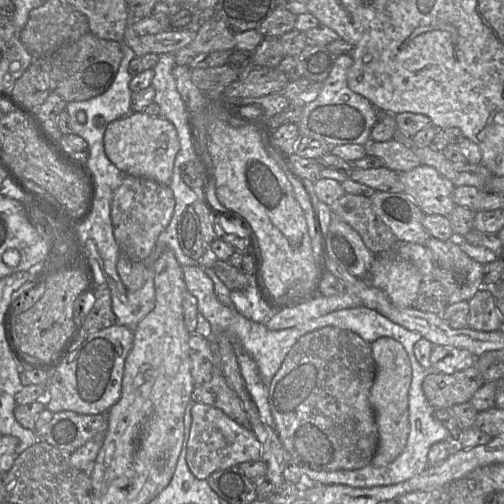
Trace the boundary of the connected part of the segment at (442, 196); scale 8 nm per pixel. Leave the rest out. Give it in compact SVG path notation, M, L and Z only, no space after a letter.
M419 165L399 175L404 192L424 214L448 217L455 209L456 204L452 198L455 185L433 167Z

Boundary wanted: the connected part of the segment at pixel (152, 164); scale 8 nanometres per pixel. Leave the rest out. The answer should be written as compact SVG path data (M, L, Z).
M130 112L126 117L111 122L104 134L104 150L108 159L126 175L141 177L169 185L175 158L180 150L180 142L175 126L167 119L153 117L145 112Z

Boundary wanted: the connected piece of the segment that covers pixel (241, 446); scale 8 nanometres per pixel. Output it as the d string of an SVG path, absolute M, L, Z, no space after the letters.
M195 402L191 409L192 424L186 461L191 473L206 480L213 472L261 459L261 443L250 428L245 428L228 417L222 410Z

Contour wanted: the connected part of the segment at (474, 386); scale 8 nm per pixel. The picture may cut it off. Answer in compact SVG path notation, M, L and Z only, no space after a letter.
M473 366L453 374L427 372L422 389L429 404L435 409L441 409L469 402L474 393L486 383L480 371Z

